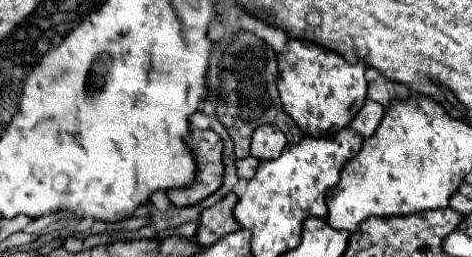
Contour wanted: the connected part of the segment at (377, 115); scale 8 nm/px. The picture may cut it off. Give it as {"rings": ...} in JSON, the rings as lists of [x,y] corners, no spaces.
{"rings":[[[366,99],[366,105],[352,119],[350,127],[354,131],[360,131],[364,137],[370,137],[376,131],[378,123],[382,121],[382,115],[384,115],[384,107],[380,103],[376,103],[376,101],[372,101],[372,99]]]}

